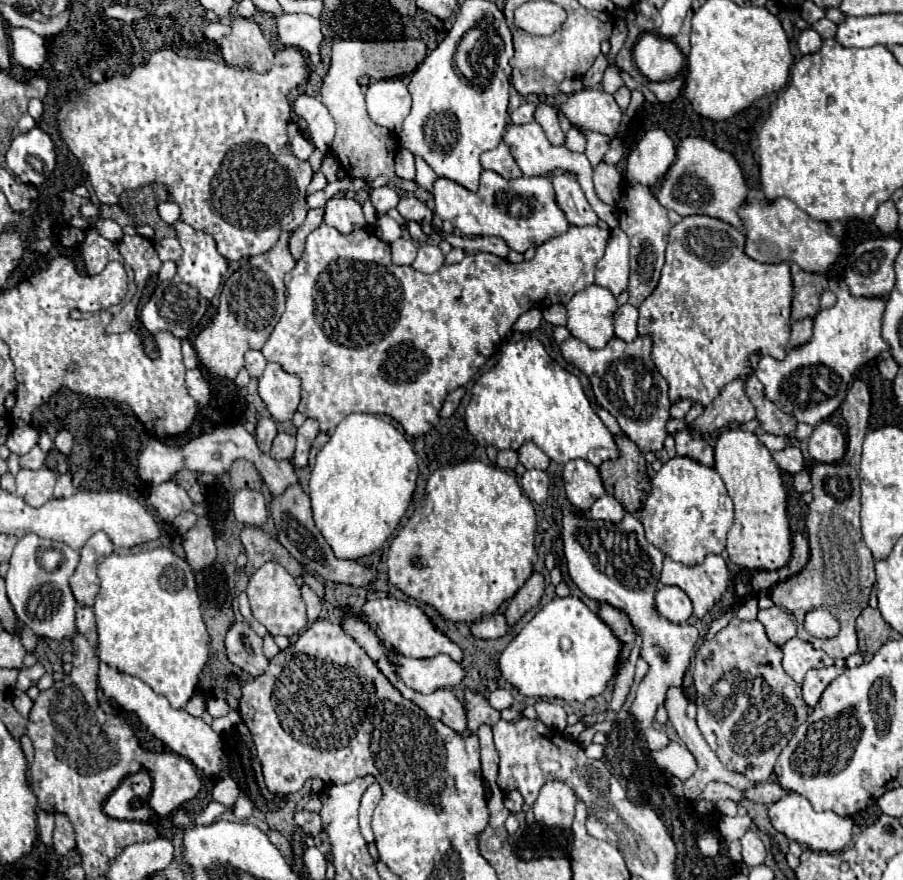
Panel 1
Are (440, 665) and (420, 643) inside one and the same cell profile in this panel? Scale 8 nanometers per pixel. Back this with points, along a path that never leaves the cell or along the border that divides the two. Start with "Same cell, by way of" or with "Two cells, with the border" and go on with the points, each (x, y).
Two cells, with the border (390, 649), (394, 649), (410, 658), (433, 658), (438, 656), (438, 654), (448, 654), (452, 660), (461, 662)

